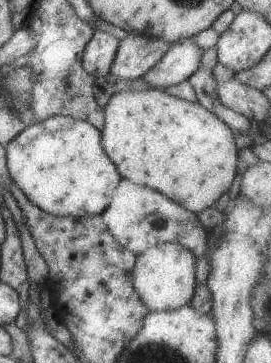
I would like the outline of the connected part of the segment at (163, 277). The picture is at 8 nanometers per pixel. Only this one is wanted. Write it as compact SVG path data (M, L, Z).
M158 243L136 255L132 268L132 288L148 311L175 310L190 305L194 295L194 256L174 243Z

